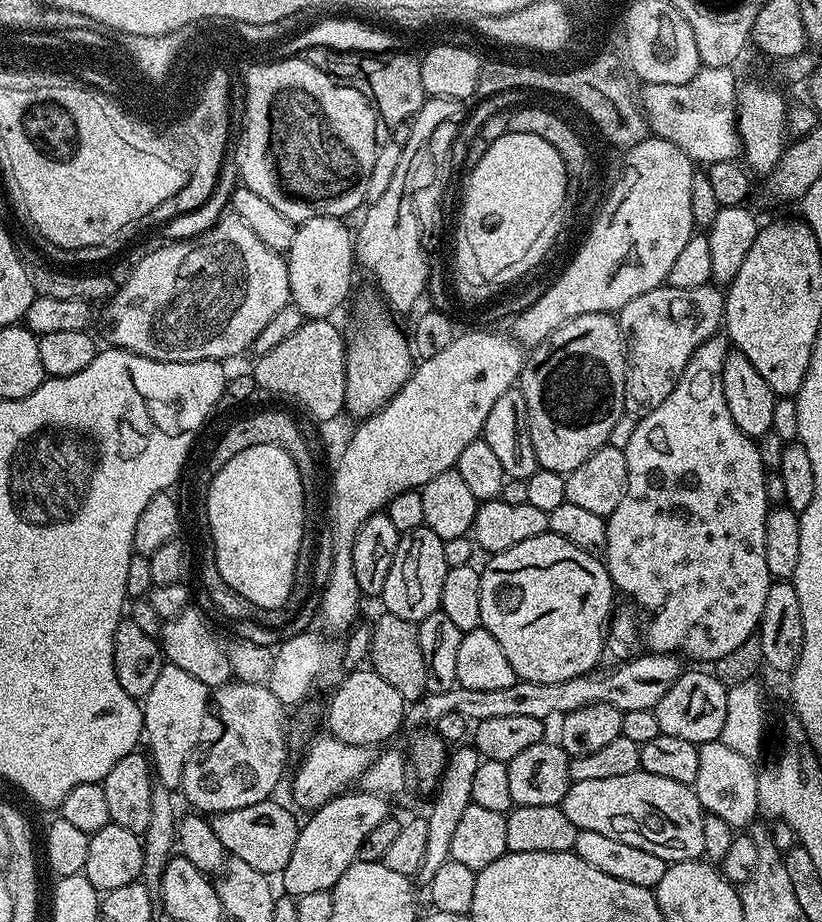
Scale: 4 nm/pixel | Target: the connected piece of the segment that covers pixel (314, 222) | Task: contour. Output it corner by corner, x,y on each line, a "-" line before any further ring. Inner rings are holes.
338,216
310,218
296,225
294,242
286,253
290,278
291,303
302,310
305,318
322,320
331,317
344,304
352,288
352,268
357,267
354,232

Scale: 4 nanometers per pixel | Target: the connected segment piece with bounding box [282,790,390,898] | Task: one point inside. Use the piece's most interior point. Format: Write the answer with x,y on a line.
329,842

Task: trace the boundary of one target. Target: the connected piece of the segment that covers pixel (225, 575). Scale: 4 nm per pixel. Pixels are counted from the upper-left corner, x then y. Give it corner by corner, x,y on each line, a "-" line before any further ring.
250,446
242,454
234,454
222,470
218,470
206,491
208,528
212,531
212,548
216,551
215,575
236,596
248,599
256,608
277,608
290,598
296,581
298,550
306,542
304,536
304,499
306,493
298,466
286,450
278,446

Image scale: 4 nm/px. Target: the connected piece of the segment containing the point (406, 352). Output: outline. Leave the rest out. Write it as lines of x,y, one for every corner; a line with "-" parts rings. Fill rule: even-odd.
364,304
360,308
360,317
352,328
352,337
349,335
346,340
346,398
344,399
344,412
347,415
363,418
373,416
378,410
382,410
388,404
398,390
402,390
404,383
412,377
414,367
414,353
410,347
409,337
387,316
385,305

